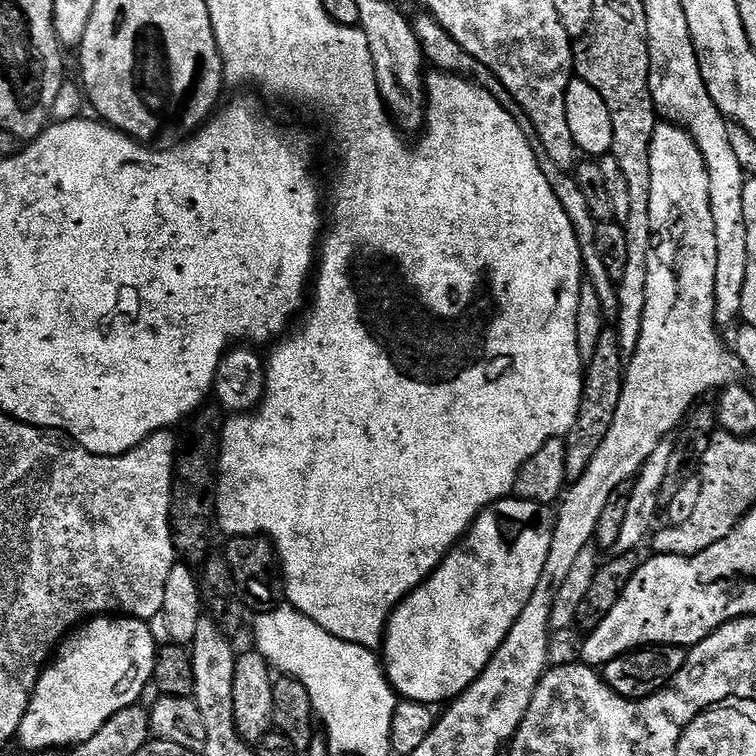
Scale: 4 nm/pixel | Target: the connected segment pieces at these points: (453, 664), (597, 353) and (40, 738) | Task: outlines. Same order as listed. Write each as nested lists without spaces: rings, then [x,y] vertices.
[[[505,498],[480,511],[464,539],[388,617],[382,663],[397,697],[440,706],[461,696],[481,676],[506,634],[510,634],[510,626],[518,622],[518,614],[526,610],[538,578],[542,578],[542,566],[546,566],[546,554],[550,554],[553,523],[551,507],[529,500]]]
[[[606,328],[598,338],[593,357],[585,365],[584,390],[579,413],[574,426],[569,429],[564,438],[564,478],[567,483],[577,481],[585,473],[591,458],[594,458],[594,454],[602,444],[606,431],[609,430],[610,423],[613,421],[614,412],[618,408],[618,400],[621,398],[625,367],[620,339],[617,338],[615,329]]]
[[[112,614],[107,616],[94,616],[84,621],[83,624],[72,629],[67,636],[64,637],[59,648],[56,649],[51,657],[50,663],[40,673],[38,682],[34,686],[34,694],[30,698],[30,706],[26,706],[26,714],[20,723],[20,731],[18,733],[18,744],[21,744],[28,752],[44,752],[47,748],[65,748],[71,749],[77,744],[85,744],[90,738],[94,738],[94,734],[98,734],[98,730],[102,730],[102,726],[106,722],[110,722],[110,718],[114,718],[114,714],[118,714],[122,710],[133,707],[137,703],[136,700],[144,692],[144,687],[153,683],[152,671],[154,670],[154,662],[156,661],[156,653],[158,645],[156,639],[152,637],[152,626],[149,621],[137,620],[134,616],[126,616],[123,614]]]

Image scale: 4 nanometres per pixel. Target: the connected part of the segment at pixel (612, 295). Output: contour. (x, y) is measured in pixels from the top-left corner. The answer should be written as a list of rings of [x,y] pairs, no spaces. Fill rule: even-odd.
[[[421,12],[412,20],[412,29],[415,32],[415,37],[418,38],[425,61],[431,65],[433,69],[442,72],[448,72],[452,75],[463,75],[471,79],[472,83],[485,88],[489,94],[502,106],[504,110],[518,123],[522,129],[522,134],[530,144],[530,148],[534,150],[534,156],[538,160],[538,166],[542,174],[546,177],[546,182],[554,194],[558,196],[558,200],[562,203],[562,208],[566,212],[567,218],[570,219],[570,224],[574,227],[574,234],[578,239],[579,252],[582,254],[583,264],[585,268],[585,277],[594,284],[598,293],[600,304],[605,321],[614,322],[617,318],[618,300],[616,294],[616,282],[612,280],[606,271],[606,266],[602,263],[602,258],[598,255],[597,247],[594,246],[594,234],[596,233],[597,221],[589,212],[589,206],[586,203],[586,198],[583,197],[582,190],[579,189],[575,177],[561,164],[554,162],[553,158],[546,151],[546,146],[543,145],[541,138],[538,136],[536,127],[530,122],[529,116],[525,113],[524,108],[518,106],[518,102],[508,90],[502,86],[502,82],[493,74],[484,63],[479,62],[469,51],[463,50],[454,38],[451,38],[446,29],[441,26],[438,21],[431,16],[431,13]]]

